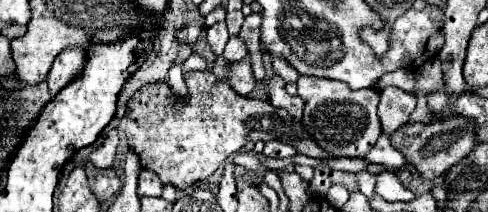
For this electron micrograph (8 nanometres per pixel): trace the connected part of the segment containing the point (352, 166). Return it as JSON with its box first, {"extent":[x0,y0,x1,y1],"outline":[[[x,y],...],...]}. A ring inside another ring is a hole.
{"extent":[323,157,366,173],"outline":[[[349,157],[326,159],[323,163],[330,166],[330,168],[332,169],[344,170],[352,173],[358,173],[359,171],[363,170],[366,166],[366,161],[363,158]]]}

